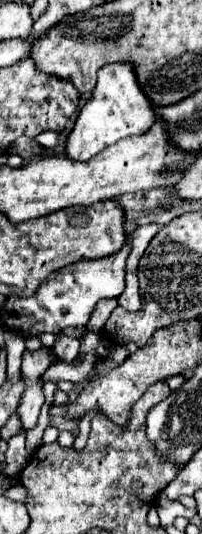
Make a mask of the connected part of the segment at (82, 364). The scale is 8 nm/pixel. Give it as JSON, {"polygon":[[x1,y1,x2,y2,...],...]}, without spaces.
{"polygon":[[88,331,81,339,79,357,75,359,75,363,55,363,51,365,44,376,39,380,42,385,45,381,57,383,57,381,73,381,79,383,83,379,89,377,89,373,95,369,97,357,95,357,95,349,100,341,100,334]]}

